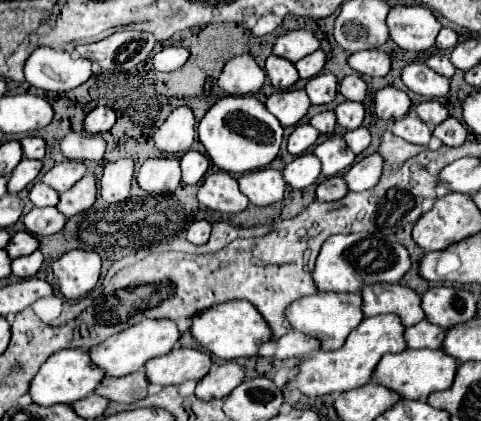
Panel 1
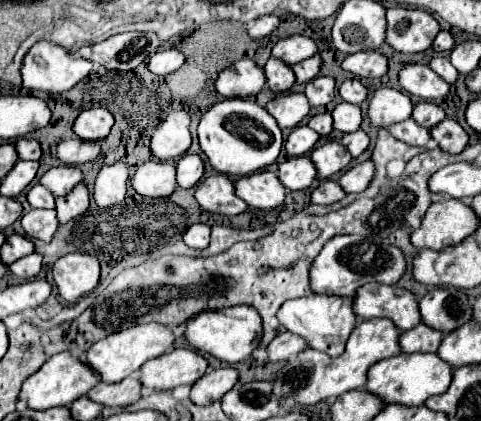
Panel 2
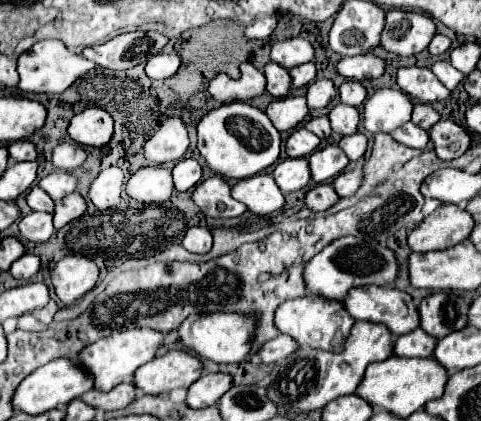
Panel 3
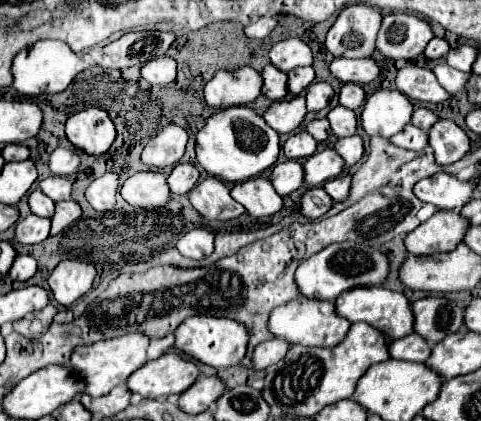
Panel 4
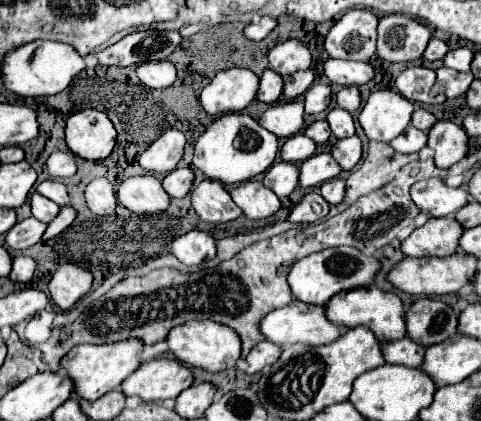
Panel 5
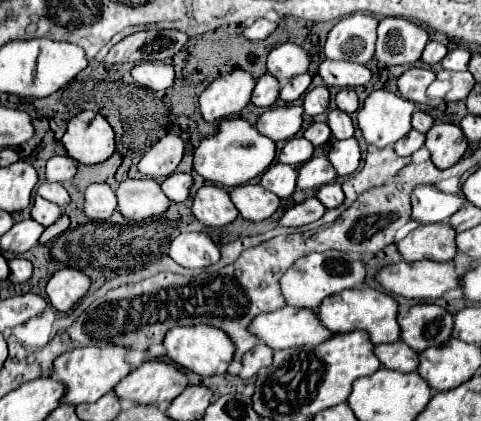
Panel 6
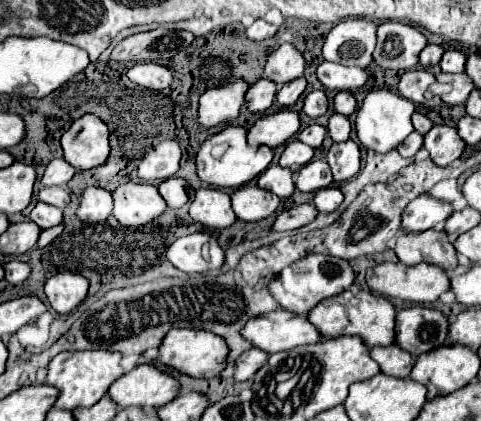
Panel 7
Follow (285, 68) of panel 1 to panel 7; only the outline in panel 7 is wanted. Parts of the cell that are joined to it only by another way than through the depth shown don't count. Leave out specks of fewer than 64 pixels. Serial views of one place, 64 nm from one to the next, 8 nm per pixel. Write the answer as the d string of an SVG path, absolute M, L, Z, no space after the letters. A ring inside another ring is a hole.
M260 78L254 86L248 88L246 106L254 114L264 114L272 106L274 96L276 96L276 84L272 84L270 80Z

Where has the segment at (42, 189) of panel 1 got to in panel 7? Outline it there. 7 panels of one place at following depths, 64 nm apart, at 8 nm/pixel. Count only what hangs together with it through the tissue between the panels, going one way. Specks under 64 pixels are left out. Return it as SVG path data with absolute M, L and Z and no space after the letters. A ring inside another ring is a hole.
M38 202L36 208L34 208L32 214L30 214L30 220L32 220L34 224L38 224L42 230L46 230L46 228L58 226L58 224L62 222L62 210L52 208L50 204Z

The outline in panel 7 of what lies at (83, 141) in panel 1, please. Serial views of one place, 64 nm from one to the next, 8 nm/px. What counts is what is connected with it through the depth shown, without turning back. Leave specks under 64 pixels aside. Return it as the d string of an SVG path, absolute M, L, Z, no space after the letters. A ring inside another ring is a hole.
M54 158L46 166L46 172L42 176L42 184L44 186L66 186L74 174L76 174L76 170L64 158Z

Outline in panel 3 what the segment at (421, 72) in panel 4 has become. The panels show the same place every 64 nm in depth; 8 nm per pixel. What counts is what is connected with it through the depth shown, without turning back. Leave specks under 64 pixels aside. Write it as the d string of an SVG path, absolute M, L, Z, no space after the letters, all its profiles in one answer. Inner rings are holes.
M418 66L400 68L398 86L410 98L424 102L424 104L440 102L450 96L450 92L444 88L444 84L440 84L440 80L436 80L436 76L432 74L430 68L418 68Z

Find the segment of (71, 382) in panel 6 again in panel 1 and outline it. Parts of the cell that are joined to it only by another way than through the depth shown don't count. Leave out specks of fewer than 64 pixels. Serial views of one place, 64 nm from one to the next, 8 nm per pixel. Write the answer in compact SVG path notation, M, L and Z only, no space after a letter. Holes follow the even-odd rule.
M144 320L144 322L138 322L118 334L110 336L102 344L96 344L90 350L90 360L98 368L102 368L106 372L106 376L120 378L120 376L138 372L148 360L168 354L174 348L178 338L180 338L180 332L178 332L176 322L172 322L172 320Z

